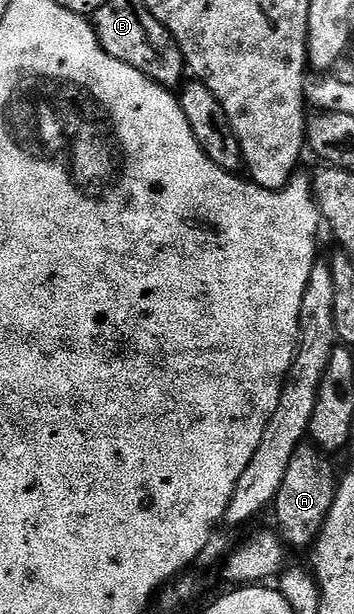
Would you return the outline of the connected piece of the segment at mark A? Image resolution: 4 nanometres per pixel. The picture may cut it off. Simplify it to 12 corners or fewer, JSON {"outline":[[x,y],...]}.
{"outline":[[301,444],[274,505],[289,549],[311,549],[336,497],[338,468]]}

